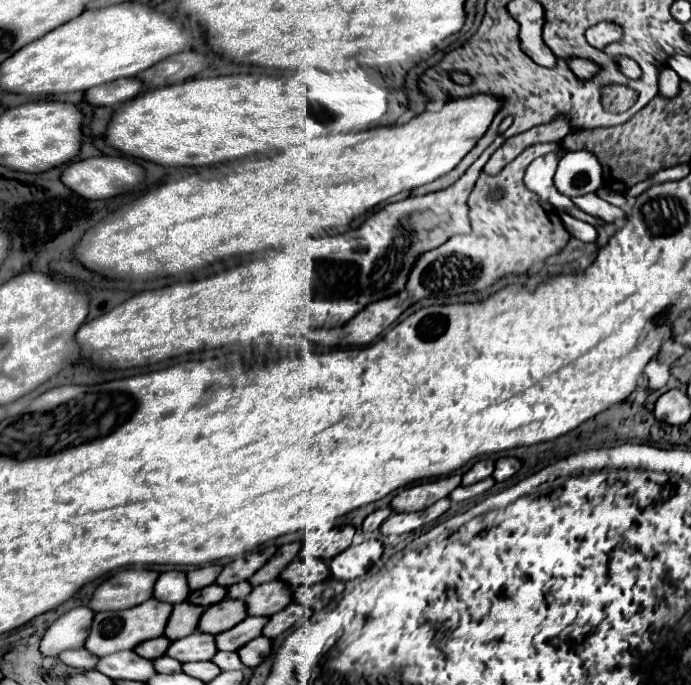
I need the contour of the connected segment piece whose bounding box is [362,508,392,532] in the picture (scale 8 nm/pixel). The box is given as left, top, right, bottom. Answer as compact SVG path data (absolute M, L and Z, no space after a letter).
M390 508L374 510L372 514L368 514L368 516L366 516L366 520L364 520L364 524L362 524L362 530L364 530L364 532L374 532L374 530L378 530L378 528L380 528L380 524L382 524L390 514L392 514L392 510L390 510Z

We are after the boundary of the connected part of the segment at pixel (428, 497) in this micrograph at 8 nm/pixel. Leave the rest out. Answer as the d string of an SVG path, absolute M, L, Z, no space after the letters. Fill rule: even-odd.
M448 476L448 478L438 478L432 482L416 484L410 488L400 490L392 498L392 510L394 512L418 512L428 506L432 506L436 500L446 498L456 486L460 486L460 476Z

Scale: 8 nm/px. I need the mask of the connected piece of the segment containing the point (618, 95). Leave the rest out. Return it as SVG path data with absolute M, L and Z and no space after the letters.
M606 86L604 90L602 90L602 106L608 110L608 112L624 112L624 110L628 110L632 104L634 104L634 100L636 100L636 92L632 90L632 88L628 88L628 86Z

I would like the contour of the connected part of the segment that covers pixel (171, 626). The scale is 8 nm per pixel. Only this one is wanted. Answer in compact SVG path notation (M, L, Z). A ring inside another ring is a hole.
M190 602L174 604L174 610L172 610L170 620L166 624L166 630L164 630L164 636L170 638L170 640L178 640L178 638L192 634L198 626L202 612L204 612L202 606L196 606L196 604L190 604Z

